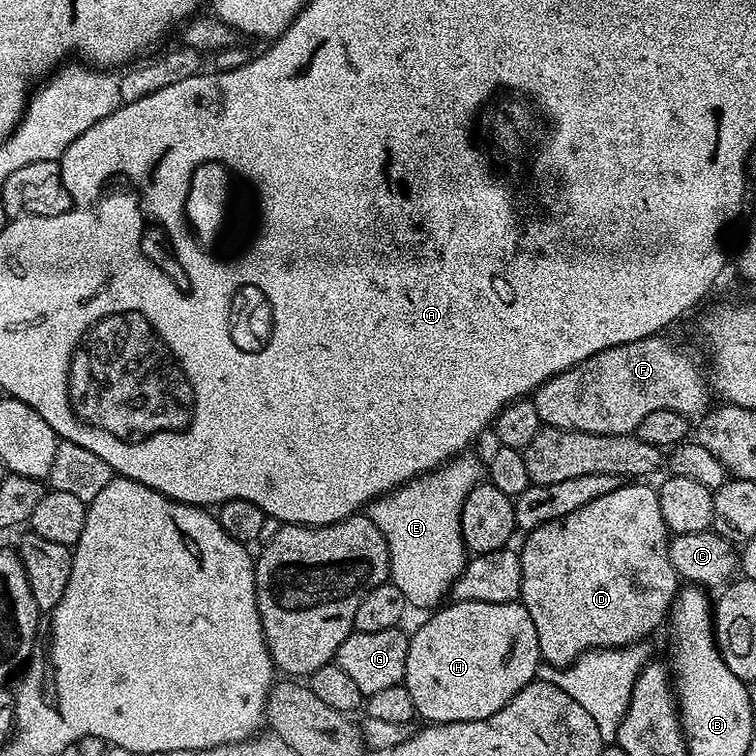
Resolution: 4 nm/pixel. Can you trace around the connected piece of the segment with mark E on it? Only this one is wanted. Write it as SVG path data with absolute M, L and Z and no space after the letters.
M472 455L455 456L441 468L433 468L409 484L373 500L366 509L374 526L382 530L382 538L386 538L390 550L390 582L402 590L413 609L435 609L451 593L452 583L464 569L462 508L474 486L486 476L482 460Z

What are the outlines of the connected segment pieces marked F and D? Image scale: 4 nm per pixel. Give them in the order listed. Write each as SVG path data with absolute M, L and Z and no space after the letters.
M657 334L642 338L638 342L610 346L570 370L547 380L530 396L538 410L541 425L586 434L631 436L642 422L642 418L646 418L646 414L654 414L654 410L674 410L689 418L703 417L710 408L710 384L706 379L705 369L703 372L696 365L696 360L690 353L683 352L678 345L671 344L670 341L663 340L664 338L663 335Z
M625 483L618 490L605 494L602 498L594 498L594 502L590 502L590 506L582 506L582 510L574 510L574 514L566 514L566 518L546 522L523 537L524 548L519 549L522 562L522 590L519 603L523 604L524 609L530 614L530 619L534 622L534 630L538 630L538 646L543 663L551 664L554 668L567 668L583 652L589 652L592 648L625 648L628 644L647 641L647 636L663 620L665 623L666 617L672 609L672 603L676 600L678 577L674 566L670 566L670 554L668 553L670 533L662 518L662 506L658 506L658 491L655 487L647 488L644 484L647 483Z

